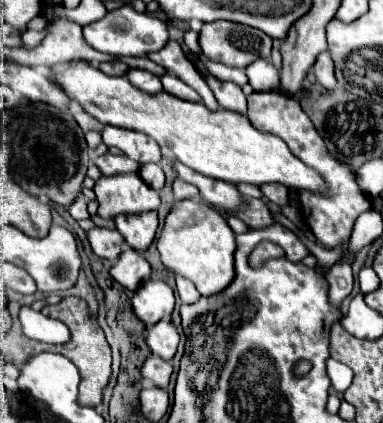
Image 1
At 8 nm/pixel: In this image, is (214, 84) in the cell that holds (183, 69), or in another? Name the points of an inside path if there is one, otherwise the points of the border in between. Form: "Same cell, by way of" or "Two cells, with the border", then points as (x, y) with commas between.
Two cells, with the border (177, 41), (181, 45), (185, 56), (195, 65), (199, 74), (209, 85), (211, 92), (213, 92), (219, 103), (218, 108)

